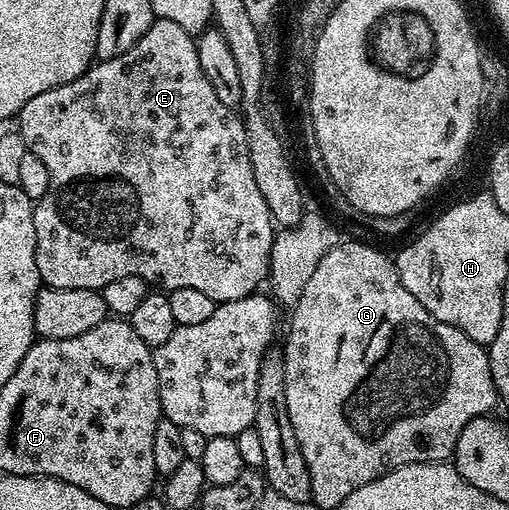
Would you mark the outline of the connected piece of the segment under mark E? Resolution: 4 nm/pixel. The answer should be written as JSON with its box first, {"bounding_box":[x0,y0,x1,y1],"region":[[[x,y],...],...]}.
{"bounding_box":[18,21,274,302],"region":[[[173,21],[152,22],[150,31],[122,55],[105,61],[97,60],[78,79],[42,95],[34,95],[18,114],[18,132],[29,153],[38,155],[50,171],[48,193],[35,202],[34,235],[36,236],[36,262],[41,282],[49,289],[95,289],[103,291],[110,283],[126,275],[134,275],[147,281],[149,286],[171,291],[178,287],[190,287],[210,295],[216,302],[242,299],[257,292],[269,280],[274,222],[258,183],[254,183],[254,167],[250,167],[250,151],[246,143],[246,131],[241,114],[218,99],[207,75],[199,62],[199,51],[193,34],[187,33]]]}

